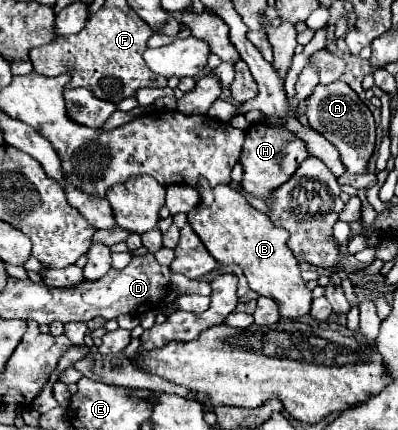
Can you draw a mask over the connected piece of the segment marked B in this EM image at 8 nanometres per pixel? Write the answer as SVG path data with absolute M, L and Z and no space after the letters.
M202 177L198 181L200 203L188 213L188 225L202 239L210 255L220 265L238 265L252 291L270 297L278 303L282 317L304 317L310 311L312 293L300 277L300 265L292 251L286 247L288 233L276 227L264 213L256 211L240 193L228 185L210 187Z

